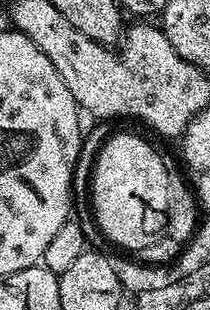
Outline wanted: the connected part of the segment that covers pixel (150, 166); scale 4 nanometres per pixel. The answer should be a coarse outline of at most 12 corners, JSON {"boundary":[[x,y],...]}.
{"boundary":[[140,136],[96,156],[92,208],[135,254],[168,227],[168,167]]}

